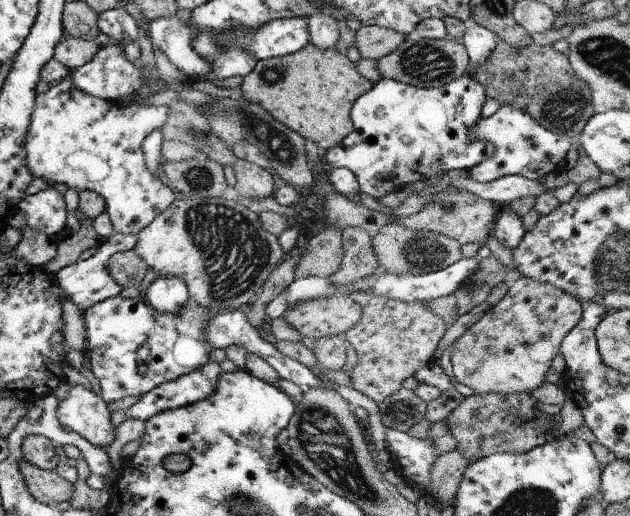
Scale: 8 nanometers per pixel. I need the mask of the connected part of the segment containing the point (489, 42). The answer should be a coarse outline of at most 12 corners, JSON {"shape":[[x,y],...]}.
{"shape":[[468,23],[462,45],[468,55],[465,75],[476,71],[496,47],[497,35]]}

